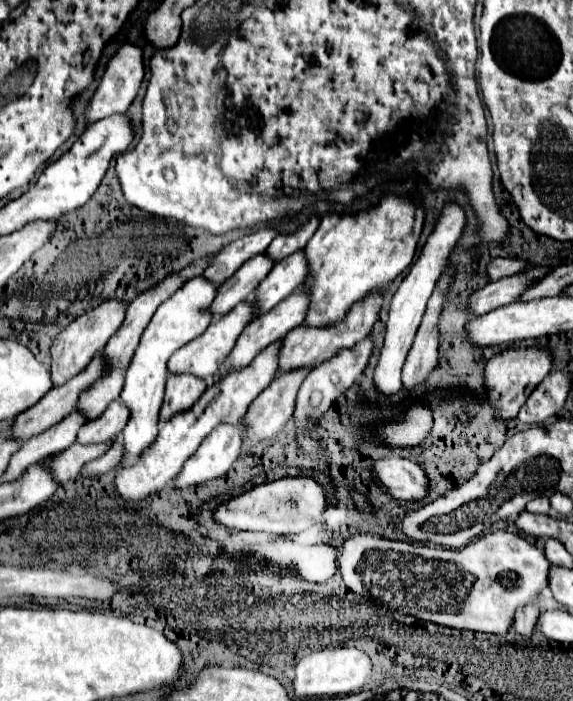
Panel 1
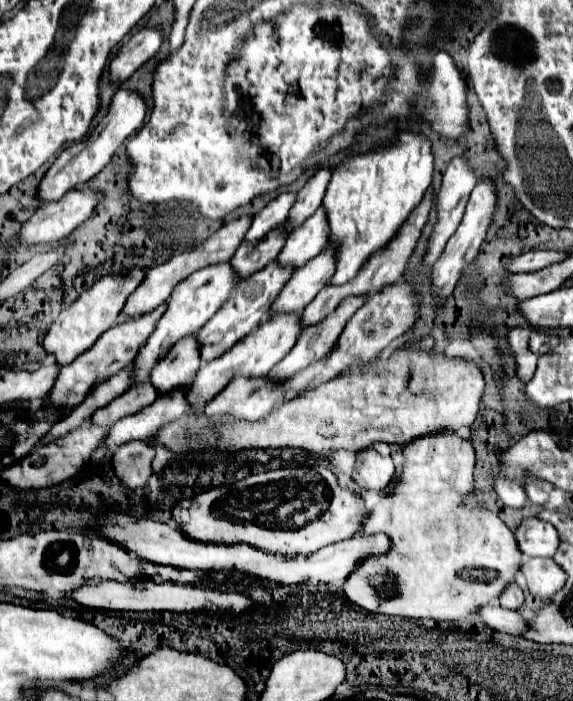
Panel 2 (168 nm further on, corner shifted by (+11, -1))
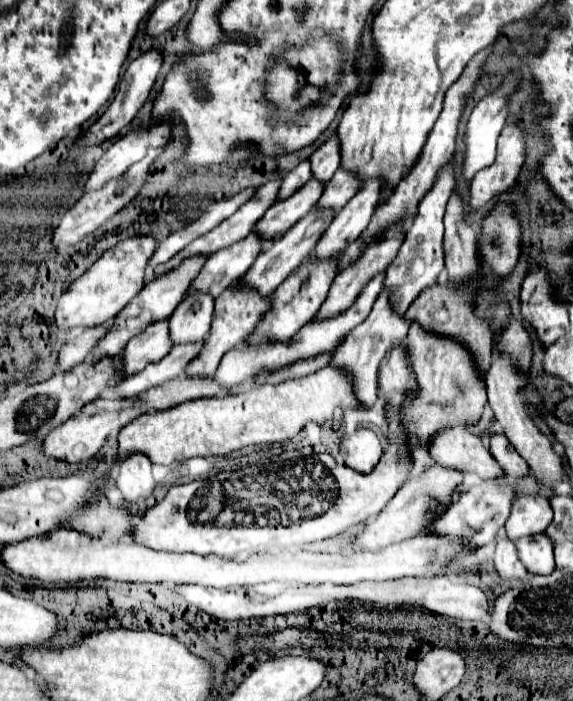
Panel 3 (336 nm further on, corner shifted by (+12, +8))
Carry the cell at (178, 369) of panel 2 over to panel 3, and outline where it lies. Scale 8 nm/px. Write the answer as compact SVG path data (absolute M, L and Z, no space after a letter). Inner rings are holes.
M190 293L186 301L182 301L176 311L170 315L170 333L174 345L202 341L212 323L214 299L210 293Z

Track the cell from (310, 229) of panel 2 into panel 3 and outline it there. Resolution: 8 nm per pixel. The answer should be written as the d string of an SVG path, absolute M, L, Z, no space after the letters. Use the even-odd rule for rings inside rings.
M340 167L336 175L326 183L324 193L316 207L330 207L334 211L340 211L348 199L352 199L360 189L360 177L356 177L352 171Z

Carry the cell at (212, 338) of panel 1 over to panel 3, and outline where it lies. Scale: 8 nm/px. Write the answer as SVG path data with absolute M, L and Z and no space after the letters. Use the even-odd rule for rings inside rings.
M316 209L310 211L306 217L302 217L294 227L290 227L282 237L276 237L276 241L272 241L266 251L254 261L254 265L250 267L250 271L242 277L244 283L256 287L264 297L272 295L276 291L276 287L288 277L288 273L292 273L296 267L302 265L302 261L306 257L310 257L310 253L314 253L316 243L320 241L322 233L328 229L328 225L334 219L334 211L332 209Z

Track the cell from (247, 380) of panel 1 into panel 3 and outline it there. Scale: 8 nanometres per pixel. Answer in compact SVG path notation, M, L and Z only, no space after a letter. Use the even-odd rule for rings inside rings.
M330 257L330 259L306 259L278 289L276 293L272 293L272 309L264 315L264 319L256 325L254 333L250 333L246 337L246 343L256 345L262 341L290 341L298 329L308 323L320 309L320 305L324 303L330 285L336 277L338 271L338 257Z

